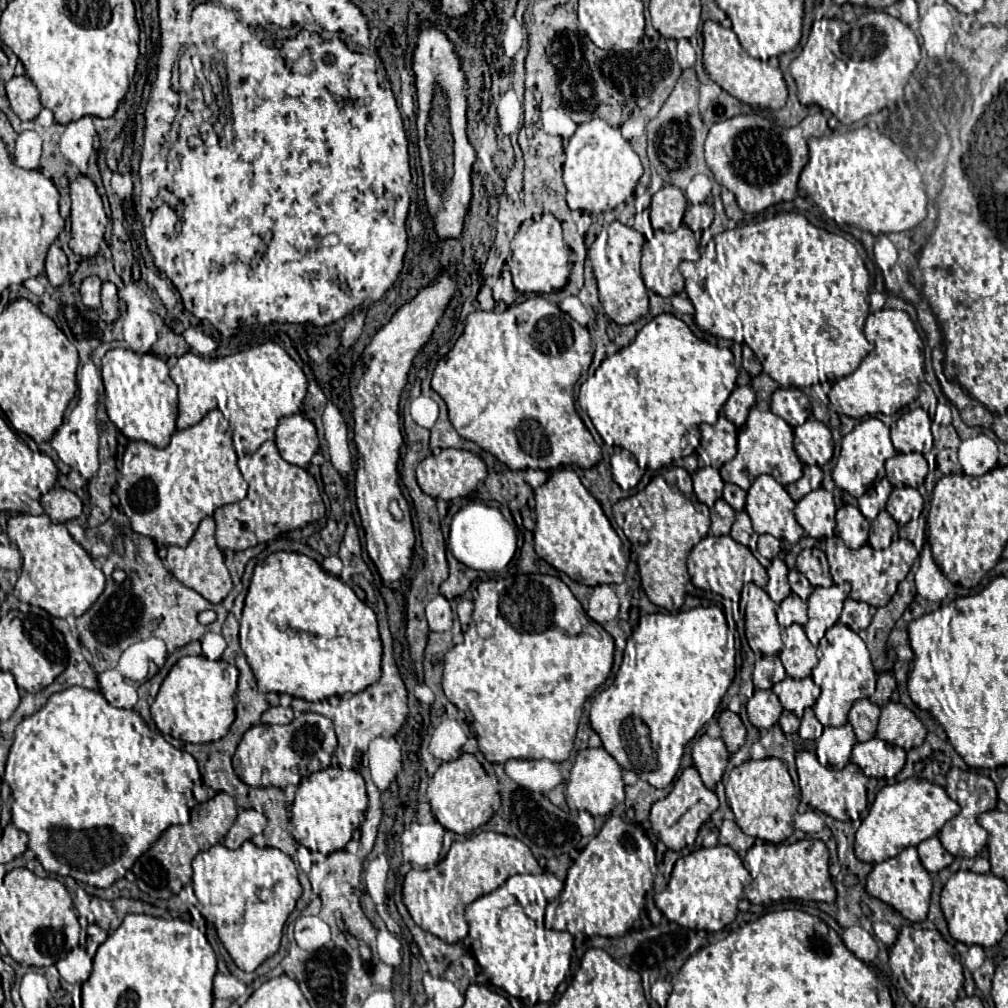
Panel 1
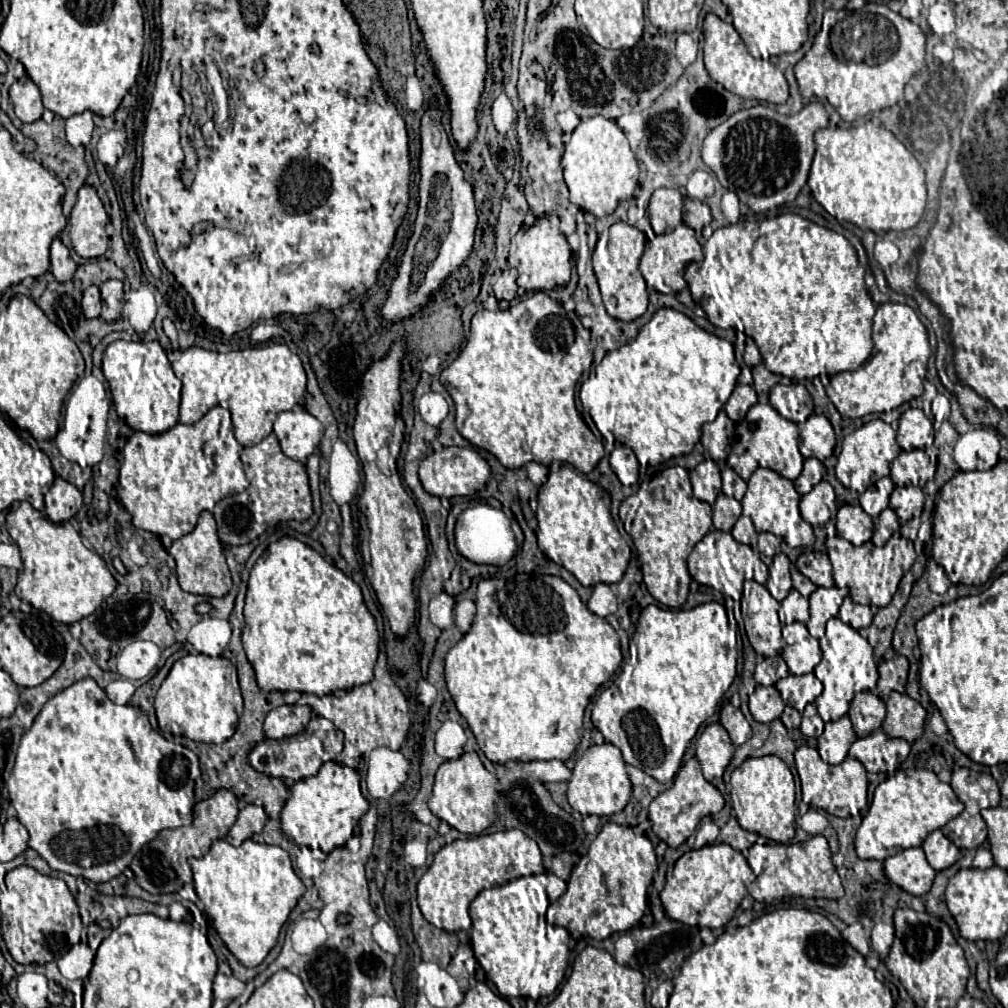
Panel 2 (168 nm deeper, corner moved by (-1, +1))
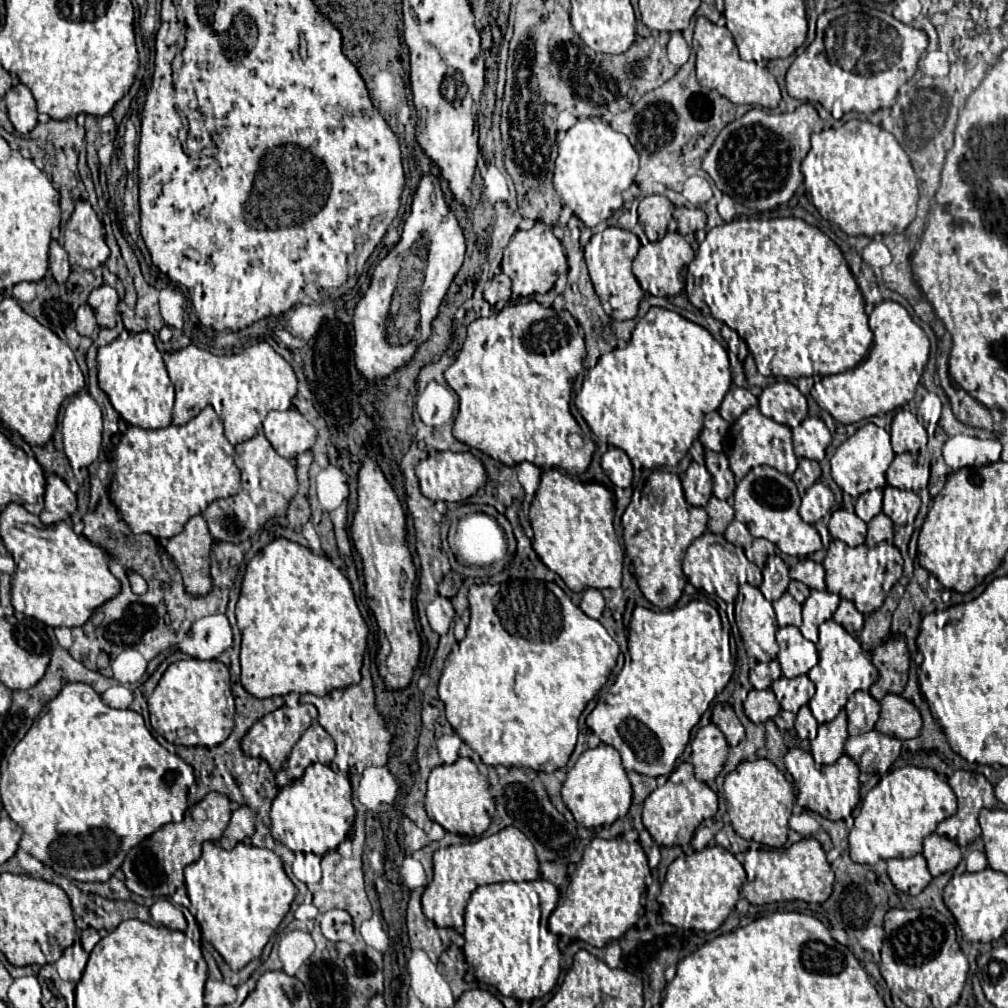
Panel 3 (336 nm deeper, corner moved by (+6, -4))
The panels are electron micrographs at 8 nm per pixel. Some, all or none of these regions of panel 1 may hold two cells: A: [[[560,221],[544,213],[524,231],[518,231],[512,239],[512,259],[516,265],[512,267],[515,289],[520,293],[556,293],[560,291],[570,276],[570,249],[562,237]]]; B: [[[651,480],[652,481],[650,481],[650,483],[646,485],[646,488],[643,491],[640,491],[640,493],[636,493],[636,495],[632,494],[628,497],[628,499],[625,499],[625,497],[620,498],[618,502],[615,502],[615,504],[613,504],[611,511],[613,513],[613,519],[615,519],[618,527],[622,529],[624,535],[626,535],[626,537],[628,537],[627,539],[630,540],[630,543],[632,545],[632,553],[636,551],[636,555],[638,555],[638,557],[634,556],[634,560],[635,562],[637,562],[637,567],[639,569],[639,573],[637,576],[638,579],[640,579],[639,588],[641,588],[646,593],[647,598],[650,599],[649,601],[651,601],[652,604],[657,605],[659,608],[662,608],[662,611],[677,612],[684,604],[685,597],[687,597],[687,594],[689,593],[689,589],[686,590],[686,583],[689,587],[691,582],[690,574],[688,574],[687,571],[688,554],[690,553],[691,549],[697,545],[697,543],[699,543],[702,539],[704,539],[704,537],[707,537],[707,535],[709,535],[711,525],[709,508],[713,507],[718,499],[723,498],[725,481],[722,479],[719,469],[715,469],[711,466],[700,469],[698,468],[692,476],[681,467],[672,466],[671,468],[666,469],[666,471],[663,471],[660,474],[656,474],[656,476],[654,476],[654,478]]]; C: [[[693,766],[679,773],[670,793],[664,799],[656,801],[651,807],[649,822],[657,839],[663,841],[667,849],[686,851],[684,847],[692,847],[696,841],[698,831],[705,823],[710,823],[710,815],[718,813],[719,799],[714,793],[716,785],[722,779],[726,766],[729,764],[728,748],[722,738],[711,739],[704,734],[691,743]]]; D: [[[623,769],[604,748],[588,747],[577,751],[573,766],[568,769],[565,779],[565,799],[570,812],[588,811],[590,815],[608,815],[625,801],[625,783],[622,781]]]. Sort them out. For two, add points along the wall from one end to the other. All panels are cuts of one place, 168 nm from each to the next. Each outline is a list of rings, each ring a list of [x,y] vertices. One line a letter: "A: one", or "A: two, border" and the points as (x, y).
A: one
B: two, border (691, 476), (695, 496), (708, 508)
C: two, border (692, 766), (697, 770), (701, 782), (713, 792)
D: one

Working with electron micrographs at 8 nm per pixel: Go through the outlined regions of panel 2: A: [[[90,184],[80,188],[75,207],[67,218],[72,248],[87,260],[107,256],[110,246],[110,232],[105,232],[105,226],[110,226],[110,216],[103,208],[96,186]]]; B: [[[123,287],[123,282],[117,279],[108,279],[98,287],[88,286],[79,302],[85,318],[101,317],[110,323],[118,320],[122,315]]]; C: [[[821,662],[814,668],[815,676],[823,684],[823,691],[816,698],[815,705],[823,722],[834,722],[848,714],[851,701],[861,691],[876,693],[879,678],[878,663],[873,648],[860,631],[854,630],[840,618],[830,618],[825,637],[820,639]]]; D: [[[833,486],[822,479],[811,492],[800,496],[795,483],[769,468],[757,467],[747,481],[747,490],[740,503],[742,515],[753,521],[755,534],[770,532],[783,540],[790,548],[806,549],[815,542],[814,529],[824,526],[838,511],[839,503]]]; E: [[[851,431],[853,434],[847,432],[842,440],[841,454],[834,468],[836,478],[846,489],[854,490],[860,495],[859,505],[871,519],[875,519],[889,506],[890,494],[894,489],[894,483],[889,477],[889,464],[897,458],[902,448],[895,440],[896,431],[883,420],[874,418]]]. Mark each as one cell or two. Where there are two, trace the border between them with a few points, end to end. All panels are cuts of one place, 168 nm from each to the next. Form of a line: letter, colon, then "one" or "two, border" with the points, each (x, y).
A: one
B: two, border (98, 286), (101, 302), (100, 316)
C: one
D: two, border (802, 497), (799, 501), (800, 515), (813, 529)
E: two, border (888, 477), (877, 479), (860, 495)

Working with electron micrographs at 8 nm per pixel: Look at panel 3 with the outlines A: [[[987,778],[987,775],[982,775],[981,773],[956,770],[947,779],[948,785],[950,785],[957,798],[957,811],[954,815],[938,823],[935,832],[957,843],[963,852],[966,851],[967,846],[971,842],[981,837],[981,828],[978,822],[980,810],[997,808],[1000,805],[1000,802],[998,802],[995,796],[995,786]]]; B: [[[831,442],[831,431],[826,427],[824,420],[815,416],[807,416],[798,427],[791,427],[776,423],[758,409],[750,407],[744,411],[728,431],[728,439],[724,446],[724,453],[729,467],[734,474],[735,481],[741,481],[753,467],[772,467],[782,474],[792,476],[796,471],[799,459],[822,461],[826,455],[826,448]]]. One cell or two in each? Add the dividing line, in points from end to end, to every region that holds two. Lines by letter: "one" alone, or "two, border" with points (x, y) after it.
A: one
B: two, border (792, 430), (792, 449), (798, 460)

